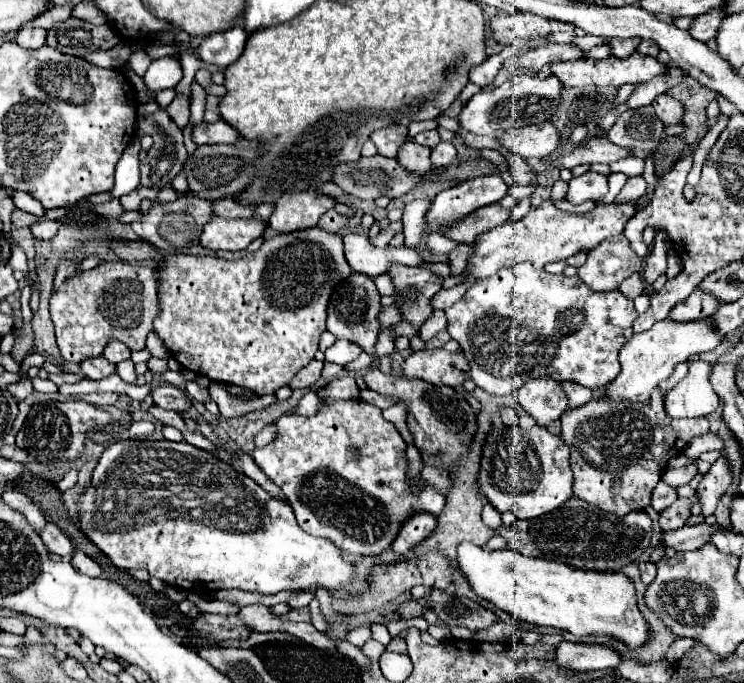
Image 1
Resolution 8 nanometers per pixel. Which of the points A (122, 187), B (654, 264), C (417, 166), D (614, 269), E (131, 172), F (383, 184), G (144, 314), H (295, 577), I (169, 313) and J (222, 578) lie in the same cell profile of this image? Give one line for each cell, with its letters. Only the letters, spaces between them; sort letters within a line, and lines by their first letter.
A E
B
C
D
F
G
H J
I

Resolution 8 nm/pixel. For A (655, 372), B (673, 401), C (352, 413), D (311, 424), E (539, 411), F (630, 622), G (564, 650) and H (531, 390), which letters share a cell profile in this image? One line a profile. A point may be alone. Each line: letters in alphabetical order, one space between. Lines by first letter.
A
B
C D
E H
F
G

